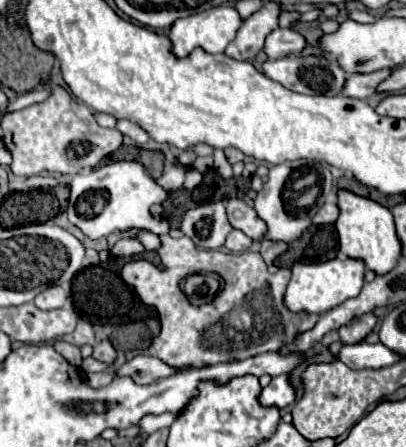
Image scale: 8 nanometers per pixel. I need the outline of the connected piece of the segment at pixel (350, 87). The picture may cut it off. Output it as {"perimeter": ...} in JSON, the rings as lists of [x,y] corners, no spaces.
{"perimeter":[[[376,71],[376,73],[350,73],[342,87],[342,95],[354,99],[366,99],[376,91],[376,85],[388,77],[390,71]]]}

